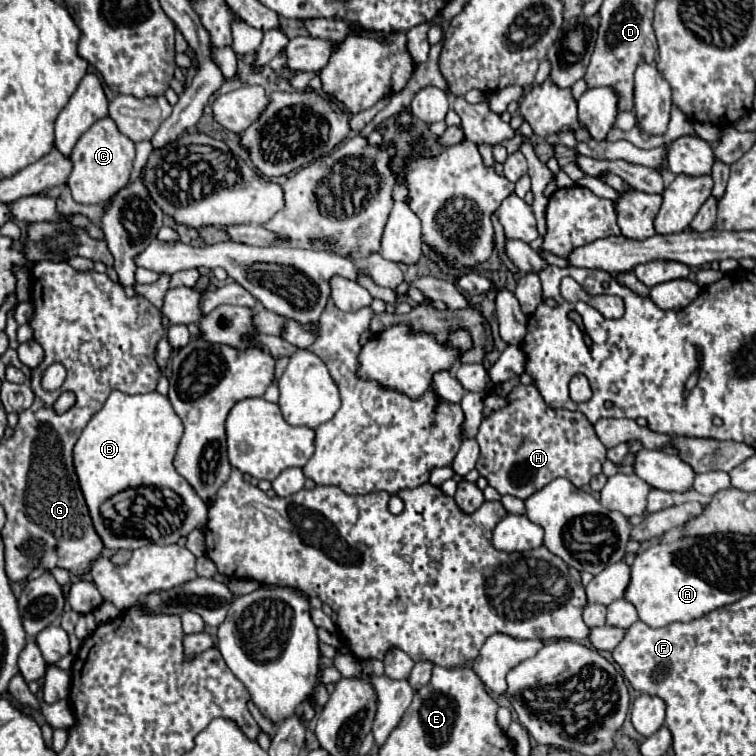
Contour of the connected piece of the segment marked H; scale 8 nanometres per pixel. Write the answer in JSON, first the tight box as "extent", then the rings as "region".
{"extent":[476,384,606,500],"region":[[[518,384],[506,394],[506,406],[486,416],[476,434],[480,460],[476,470],[500,494],[526,500],[558,476],[568,478],[576,488],[588,486],[590,478],[602,472],[606,446],[598,440],[594,426],[580,412],[548,408],[534,386]]]}

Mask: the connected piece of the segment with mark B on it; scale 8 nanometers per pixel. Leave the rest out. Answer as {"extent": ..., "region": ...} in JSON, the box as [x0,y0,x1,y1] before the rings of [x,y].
{"extent":[74,390,208,550],"region":[[[114,390],[100,412],[82,430],[74,446],[74,468],[82,494],[86,498],[94,528],[100,534],[106,548],[136,550],[152,542],[166,546],[176,544],[182,536],[188,536],[194,528],[204,530],[208,506],[198,498],[196,490],[174,468],[176,448],[182,438],[182,420],[176,416],[170,400],[158,392],[148,394],[124,394]]]}

